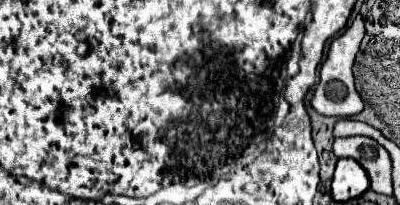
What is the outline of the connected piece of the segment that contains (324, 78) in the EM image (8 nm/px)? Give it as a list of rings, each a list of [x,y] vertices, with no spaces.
[[[357,16],[353,20],[353,24],[341,36],[337,36],[331,42],[327,60],[323,62],[321,72],[319,72],[319,84],[317,84],[313,98],[311,98],[311,106],[319,114],[325,114],[325,116],[355,116],[363,110],[363,100],[361,100],[359,92],[355,90],[355,82],[353,82],[353,64],[355,64],[363,36],[365,36],[365,26],[363,26],[361,16]]]

